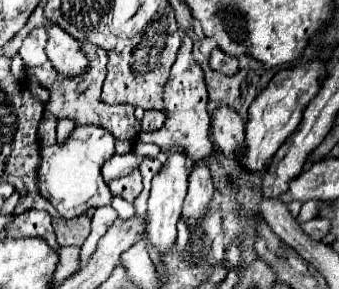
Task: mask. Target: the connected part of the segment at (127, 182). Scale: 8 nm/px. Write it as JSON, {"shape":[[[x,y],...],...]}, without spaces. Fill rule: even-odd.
{"shape":[[[138,170],[130,176],[122,176],[118,180],[112,180],[112,186],[108,186],[112,196],[122,196],[126,202],[134,202],[134,198],[142,192],[142,176]]]}

